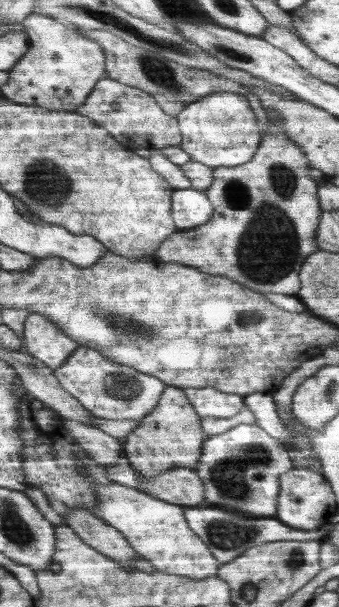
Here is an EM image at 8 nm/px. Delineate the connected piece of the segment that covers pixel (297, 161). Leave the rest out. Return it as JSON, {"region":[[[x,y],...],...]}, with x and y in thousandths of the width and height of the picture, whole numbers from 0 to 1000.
{"region":[[[782,180],[782,185],[796,206],[770,222],[770,237],[746,264],[717,272],[628,277],[628,300],[605,315],[634,346],[625,362],[587,376],[504,384],[451,422],[478,435],[528,433],[617,453],[670,456],[758,483],[879,486],[888,437],[941,412],[932,386],[953,344],[935,338],[935,301],[912,290],[912,265],[900,262],[900,252],[829,219],[817,186],[799,180]]]}

